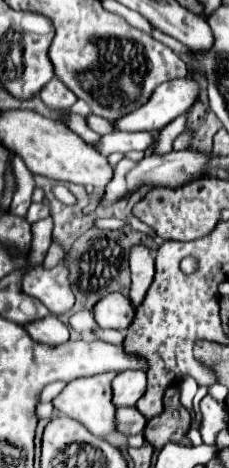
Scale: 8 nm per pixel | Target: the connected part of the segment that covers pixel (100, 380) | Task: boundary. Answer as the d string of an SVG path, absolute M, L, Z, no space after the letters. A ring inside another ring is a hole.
M99 373L93 377L83 377L83 379L75 379L69 381L67 387L53 399L53 407L57 413L67 415L71 419L81 421L83 427L87 427L93 435L97 437L105 437L107 433L115 431L113 427L113 417L115 417L115 407L111 403L111 381L117 373Z

